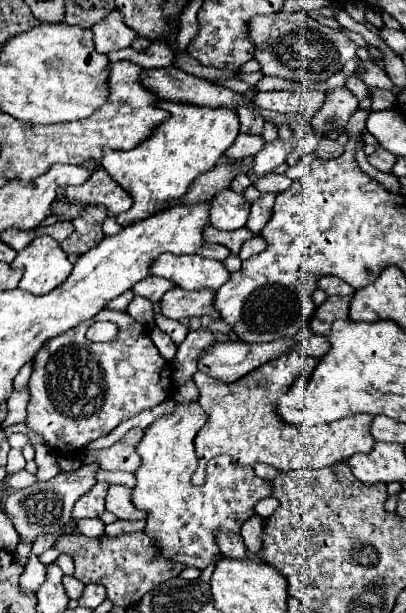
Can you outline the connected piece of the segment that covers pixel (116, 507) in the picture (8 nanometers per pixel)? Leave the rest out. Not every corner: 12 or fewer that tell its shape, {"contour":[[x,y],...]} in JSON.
{"contour":[[109,485],[105,507],[117,519],[145,519],[129,487]]}

